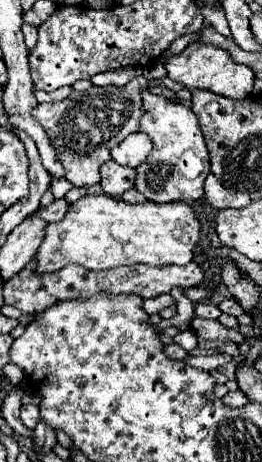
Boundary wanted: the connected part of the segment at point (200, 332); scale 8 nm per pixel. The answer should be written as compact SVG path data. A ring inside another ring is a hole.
M194 317L192 331L198 337L202 337L202 339L210 339L210 341L234 341L236 345L242 345L240 331L238 329L226 329L220 321L208 321L208 319Z

